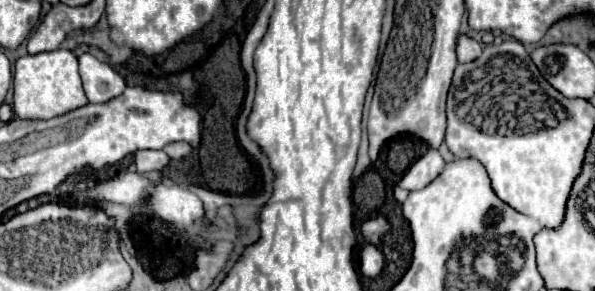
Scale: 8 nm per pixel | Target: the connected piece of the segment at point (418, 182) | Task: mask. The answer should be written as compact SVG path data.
M429 149L423 157L419 157L399 179L399 187L407 189L407 191L415 191L415 189L423 189L425 185L429 185L441 171L443 171L443 157L439 155L437 149Z

